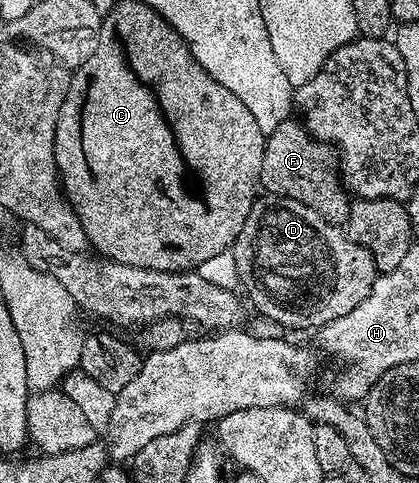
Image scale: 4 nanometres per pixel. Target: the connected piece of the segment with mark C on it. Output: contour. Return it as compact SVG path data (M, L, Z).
M103 24L99 32L99 38L97 39L97 47L93 47L93 55L89 55L89 59L85 59L85 63L74 66L71 73L71 82L65 91L65 103L61 103L61 115L57 115L55 166L59 172L59 183L63 187L64 195L67 196L67 202L73 207L77 219L81 219L81 227L85 229L88 246L100 258L108 261L116 261L129 267L145 267L153 271L185 273L189 269L187 256L195 257L198 253L203 252L207 252L209 255L217 254L219 237L213 235L213 218L209 215L209 211L205 207L203 200L196 196L193 189L193 194L191 194L191 189L187 186L188 174L185 172L183 157L179 154L179 148L175 142L173 131L167 125L167 121L164 119L157 99L152 95L150 87L145 83L141 83L141 79L137 79L137 75L133 75L133 71L129 67L127 56L123 50L123 44L121 44L119 36L115 33L114 24Z

